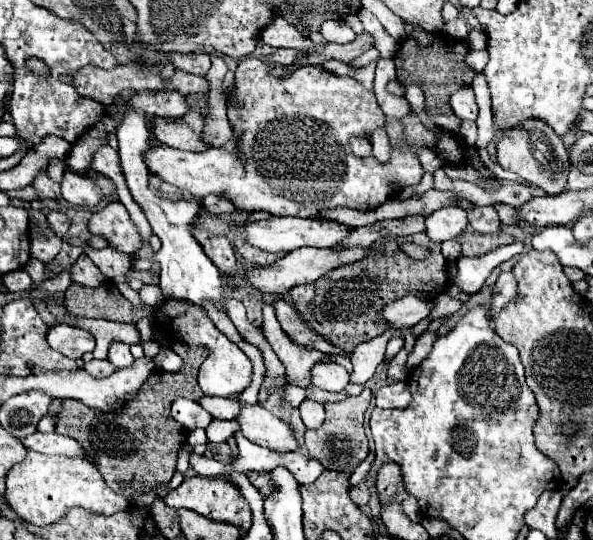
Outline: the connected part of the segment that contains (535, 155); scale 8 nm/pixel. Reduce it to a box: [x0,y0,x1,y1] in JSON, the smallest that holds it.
[495,122,571,196]

